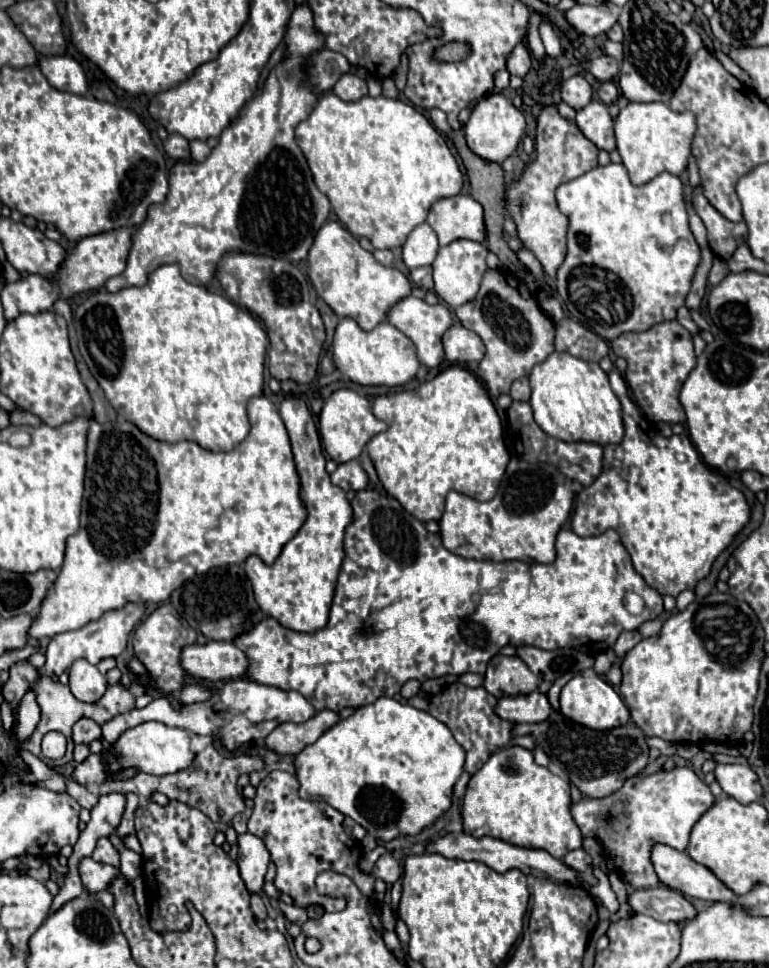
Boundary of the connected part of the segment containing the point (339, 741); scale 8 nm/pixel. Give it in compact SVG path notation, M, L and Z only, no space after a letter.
M380 697L370 705L358 707L348 719L338 721L334 727L330 727L316 743L304 747L296 757L294 757L294 765L296 765L296 777L300 781L300 797L302 799L316 799L316 801L326 801L328 805L332 805L334 809L338 809L342 815L352 817L356 823L360 823L370 835L382 839L382 841L392 841L396 837L406 837L406 835L418 835L422 829L430 827L438 817L442 817L450 807L452 807L452 795L454 795L454 785L460 779L462 771L464 771L464 749L456 743L456 739L452 737L450 729L440 723L438 719L434 719L432 715L428 715L426 711L420 711L408 703L400 703L392 697Z

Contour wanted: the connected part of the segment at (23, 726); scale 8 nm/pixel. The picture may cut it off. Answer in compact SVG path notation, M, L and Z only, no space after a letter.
M28 691L20 703L18 717L16 717L16 735L18 739L26 739L32 735L40 721L40 707L36 703L36 697L32 691Z

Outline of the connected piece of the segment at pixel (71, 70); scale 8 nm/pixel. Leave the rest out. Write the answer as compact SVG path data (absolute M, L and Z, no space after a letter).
M66 55L42 57L38 59L38 67L42 69L42 75L50 81L50 85L60 91L84 95L88 89L86 75L72 57Z

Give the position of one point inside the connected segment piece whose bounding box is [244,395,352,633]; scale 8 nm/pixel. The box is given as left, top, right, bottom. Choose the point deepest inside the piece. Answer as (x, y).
(297, 590)

